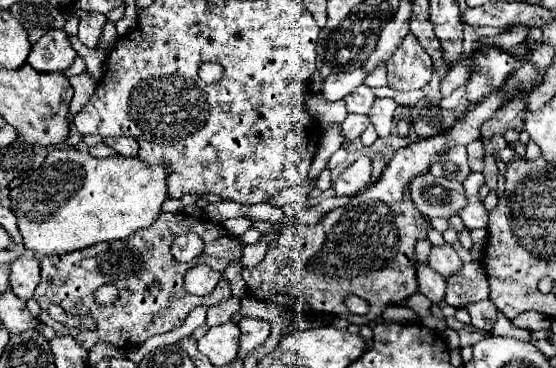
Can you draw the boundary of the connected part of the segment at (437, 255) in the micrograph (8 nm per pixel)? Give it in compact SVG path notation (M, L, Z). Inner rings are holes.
M445 244L445 246L433 246L431 248L431 256L429 256L429 266L439 272L441 276L449 278L453 276L455 272L459 272L459 268L463 266L461 258L457 256L457 252L453 250L451 244Z

